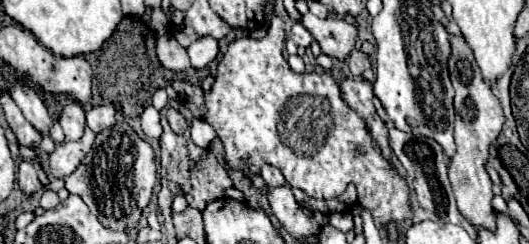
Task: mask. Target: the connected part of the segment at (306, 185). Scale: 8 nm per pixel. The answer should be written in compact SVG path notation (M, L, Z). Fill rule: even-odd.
M273 16L265 38L239 38L229 44L229 56L223 56L217 66L215 84L209 92L205 92L205 120L217 130L217 136L225 146L229 166L243 170L247 176L249 172L259 172L263 164L277 166L293 188L303 190L311 198L325 200L339 196L341 188L353 182L357 186L359 204L373 212L377 228L391 220L409 218L411 204L405 180L389 166L389 162L385 162L385 158L381 158L381 150L377 150L377 144L373 138L369 138L361 118L357 118L357 114L345 106L333 76L329 72L293 72L283 56L283 48L283 20ZM243 158L249 158L249 168L243 166Z

